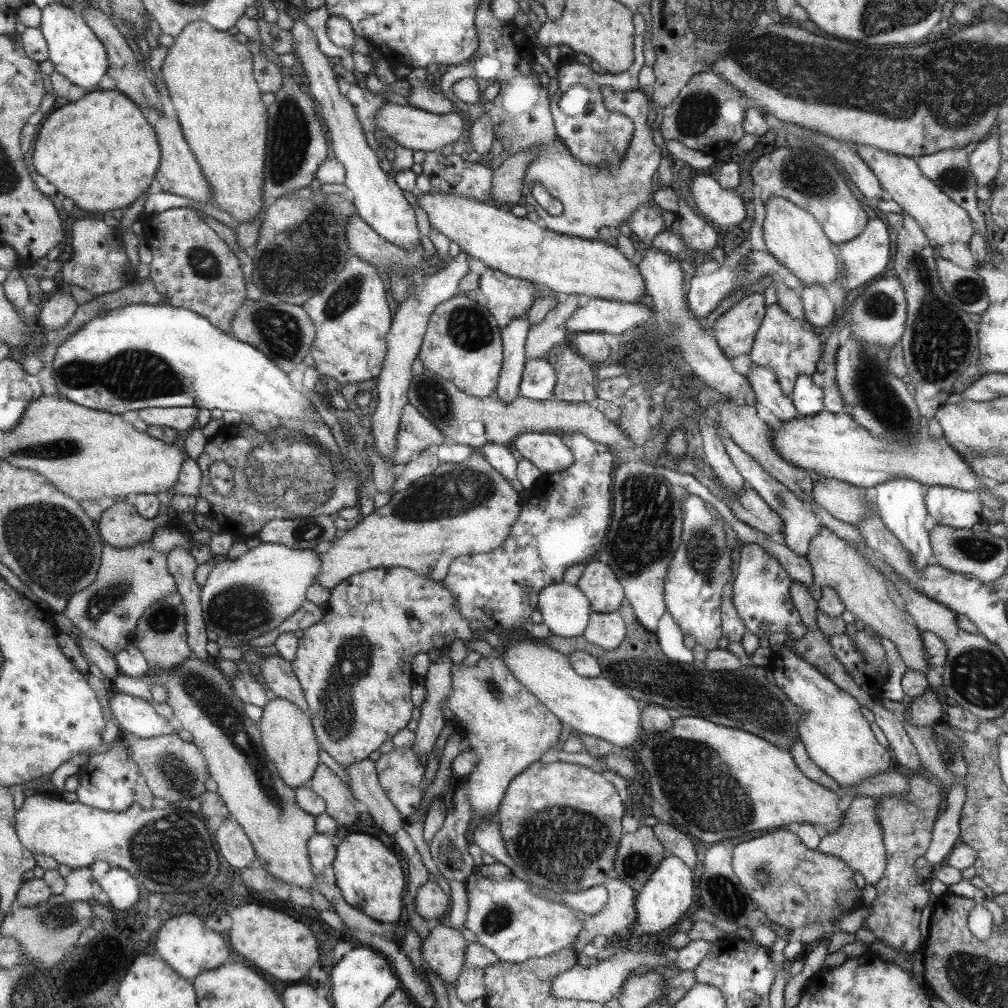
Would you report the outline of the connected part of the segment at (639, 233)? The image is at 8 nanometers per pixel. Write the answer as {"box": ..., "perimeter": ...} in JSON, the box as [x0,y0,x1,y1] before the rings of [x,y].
{"box":[629,203,665,246],"perimeter":[[[646,203],[630,216],[629,228],[637,244],[651,246],[654,236],[665,230],[660,210],[661,208],[654,203]]]}

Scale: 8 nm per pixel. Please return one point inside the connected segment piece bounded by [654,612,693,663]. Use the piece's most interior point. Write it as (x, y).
(669, 638)

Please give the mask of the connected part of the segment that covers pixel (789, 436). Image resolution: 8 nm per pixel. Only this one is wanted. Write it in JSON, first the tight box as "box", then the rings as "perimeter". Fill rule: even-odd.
{"box":[770,410,1002,510],"perimeter":[[[823,410],[813,416],[798,415],[794,419],[781,421],[778,430],[771,429],[770,443],[774,451],[791,466],[808,472],[811,470],[819,477],[834,478],[868,491],[889,479],[912,478],[927,488],[941,485],[974,492],[989,510],[1002,508],[1002,499],[991,497],[986,488],[980,491],[973,469],[958,455],[958,451],[946,443],[943,436],[936,438],[922,435],[908,444],[902,444],[874,436],[847,413],[834,414]]]}

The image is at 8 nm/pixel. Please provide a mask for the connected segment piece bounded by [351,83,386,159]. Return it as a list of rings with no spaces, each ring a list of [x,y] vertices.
[[[351,84],[351,102],[355,104],[355,111],[359,112],[359,123],[363,126],[363,132],[366,132],[367,142],[379,153],[379,158],[384,159],[385,150],[381,149],[375,140],[376,127],[373,117],[383,107],[386,97],[381,98],[380,94],[361,90],[355,85]]]

